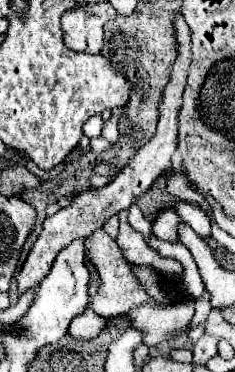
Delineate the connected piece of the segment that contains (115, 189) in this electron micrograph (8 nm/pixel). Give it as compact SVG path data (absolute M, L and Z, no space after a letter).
M183 16L175 18L175 36L179 42L179 58L171 68L171 80L163 90L163 100L159 106L159 124L157 124L157 132L155 136L129 160L129 164L115 176L113 182L109 182L105 188L89 188L85 192L81 192L79 196L73 198L73 202L67 208L61 208L59 212L55 212L53 216L47 216L43 222L43 230L37 238L37 242L33 244L21 272L17 274L17 282L19 282L19 292L23 294L29 288L37 288L39 282L45 278L45 274L49 274L49 268L55 260L55 256L59 254L59 250L73 242L75 238L87 238L91 236L93 230L101 228L113 214L119 214L121 210L127 210L137 194L145 192L149 188L149 184L153 184L153 180L157 176L161 176L161 172L171 170L171 156L177 148L177 126L179 126L179 110L183 106L181 94L183 94L183 86L185 86L185 78L187 78L187 68L189 68L189 60L191 60L191 30L185 22Z

